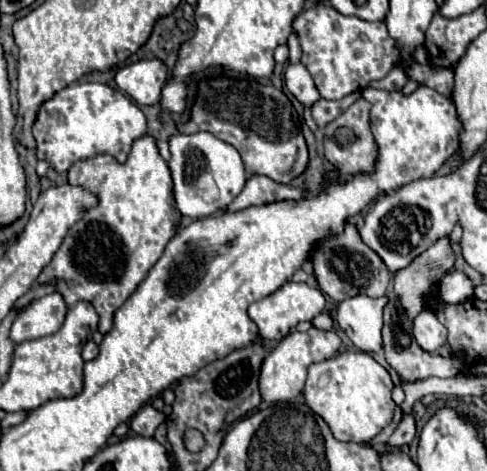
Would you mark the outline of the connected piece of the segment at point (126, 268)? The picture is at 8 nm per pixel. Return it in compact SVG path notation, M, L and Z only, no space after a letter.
M143 135L131 145L131 151L125 163L119 163L117 159L105 153L77 161L69 169L69 183L83 185L89 191L93 191L99 197L99 205L87 211L85 217L71 227L71 231L63 239L63 245L55 253L53 261L37 277L37 283L57 281L57 291L65 297L69 307L71 307L71 299L87 299L99 313L101 317L99 331L105 335L113 327L113 315L117 311L115 299L127 299L137 289L137 285L143 281L147 271L157 263L165 245L177 231L181 213L177 211L177 205L173 199L173 179L171 179L167 161L159 155L155 137Z

